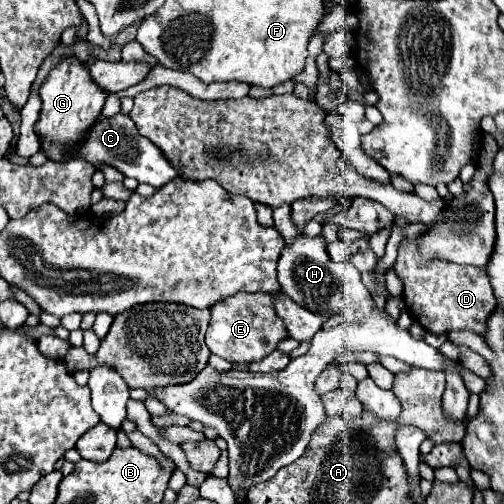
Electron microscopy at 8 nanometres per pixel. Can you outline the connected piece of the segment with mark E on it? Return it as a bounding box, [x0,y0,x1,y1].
[206,293,288,365]

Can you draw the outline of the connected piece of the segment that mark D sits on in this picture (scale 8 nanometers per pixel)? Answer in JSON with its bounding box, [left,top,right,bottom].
[396,239,498,337]

